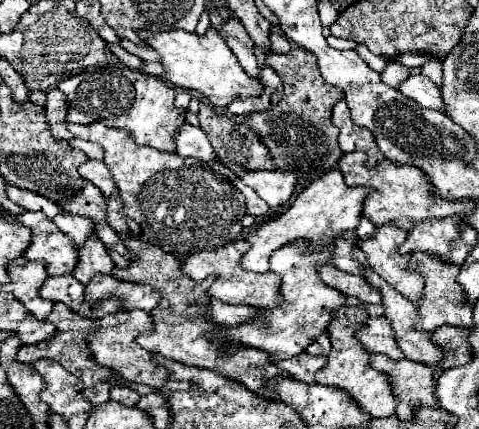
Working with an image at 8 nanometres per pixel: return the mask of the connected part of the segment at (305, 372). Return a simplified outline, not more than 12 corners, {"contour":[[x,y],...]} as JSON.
{"contour":[[306,352],[280,360],[280,370],[296,380],[314,384],[314,374],[324,368],[324,356]]}

